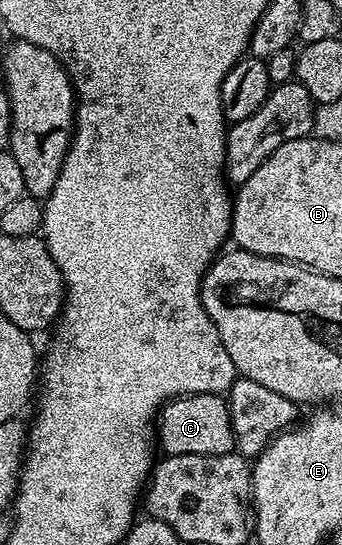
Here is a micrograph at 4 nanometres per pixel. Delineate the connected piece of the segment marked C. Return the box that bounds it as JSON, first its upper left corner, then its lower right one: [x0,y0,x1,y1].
[156,394,234,456]

